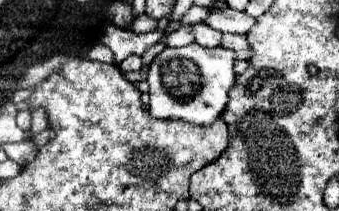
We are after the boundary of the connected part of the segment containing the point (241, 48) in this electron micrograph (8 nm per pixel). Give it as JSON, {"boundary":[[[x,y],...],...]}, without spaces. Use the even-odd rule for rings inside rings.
{"boundary":[[[224,33],[220,45],[222,45],[224,49],[232,49],[234,55],[236,55],[236,59],[244,59],[244,61],[250,59],[250,47],[248,47],[248,41],[246,41],[244,35]]]}

